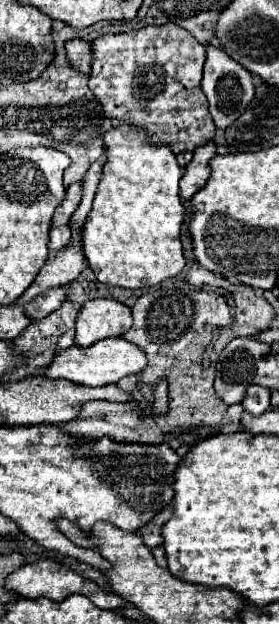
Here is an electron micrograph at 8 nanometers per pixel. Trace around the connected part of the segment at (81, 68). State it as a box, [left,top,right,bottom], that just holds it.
[66,40,92,74]

